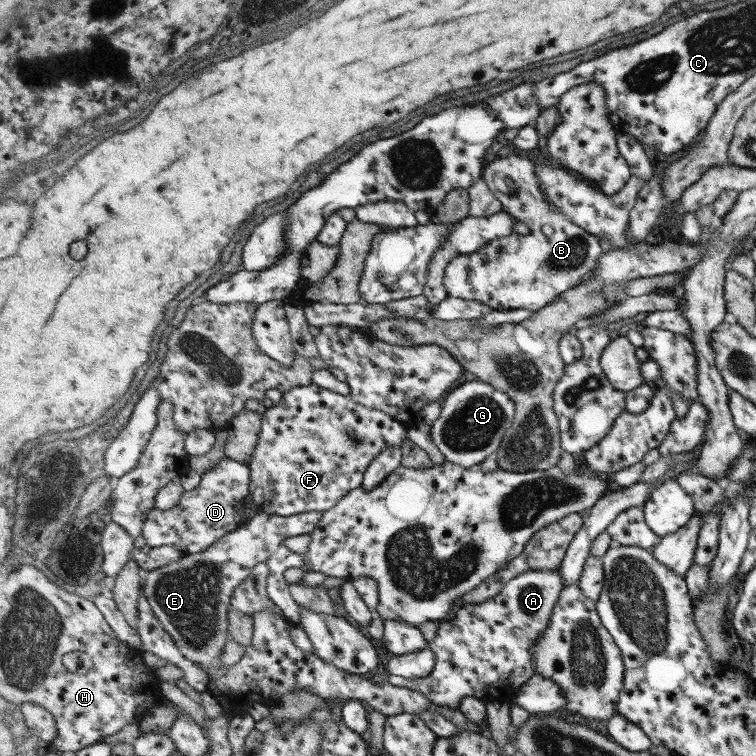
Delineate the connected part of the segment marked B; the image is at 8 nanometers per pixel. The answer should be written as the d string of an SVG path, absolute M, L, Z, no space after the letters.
M517 154L490 158L484 181L502 202L503 210L530 229L528 235L509 235L475 252L454 258L443 277L450 297L476 300L497 311L527 309L534 313L559 299L562 293L592 274L603 254L595 234L577 226L546 200L534 161Z

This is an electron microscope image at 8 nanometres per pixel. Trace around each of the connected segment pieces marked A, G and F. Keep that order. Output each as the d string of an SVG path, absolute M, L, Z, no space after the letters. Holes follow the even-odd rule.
M560 568L557 570L533 570L516 576L509 581L505 588L493 598L482 603L464 603L456 610L452 619L444 620L438 627L434 641L429 642L436 656L433 673L425 678L403 678L389 675L388 683L393 686L416 690L428 696L438 705L448 709L459 709L462 700L468 696L476 696L486 702L504 700L510 697L512 691L521 688L531 677L536 675L532 648L550 626L550 620L558 603L562 590L565 588L564 578ZM502 693L501 697L490 697L489 694Z
M472 377L463 379L443 400L443 414L431 426L430 437L445 460L471 469L495 456L516 418L515 402L510 394Z
M314 383L309 386L293 388L288 393L282 394L282 399L278 404L268 408L263 413L262 432L255 448L255 453L253 453L253 457L251 457L251 461L248 464L252 474L250 500L261 508L261 512L277 516L293 516L294 514L311 511L328 511L330 508L335 507L346 494L362 486L367 470L375 462L375 458L379 458L385 452L387 445L391 448L391 445L402 446L403 443L407 442L407 431L407 427L400 421L385 412L381 412L381 410L367 408L359 404L352 396L343 396L342 393L322 388Z

